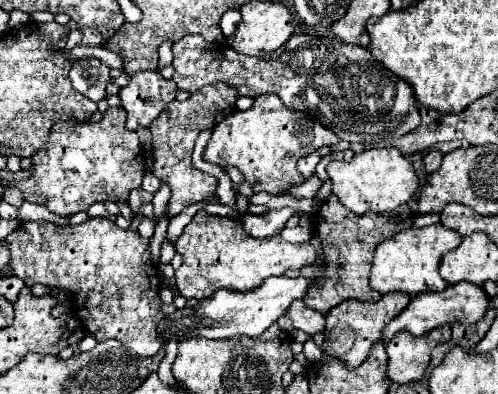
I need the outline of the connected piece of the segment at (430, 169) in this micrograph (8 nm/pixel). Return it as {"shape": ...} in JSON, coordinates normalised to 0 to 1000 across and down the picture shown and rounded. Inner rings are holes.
{"shape":[[[869,378],[869,383],[857,388],[857,398],[849,404],[849,409],[853,409],[853,429],[857,429],[857,439],[873,439],[873,434],[882,429],[882,419],[886,419],[886,398],[890,398],[890,388],[878,383],[878,378]]]}

